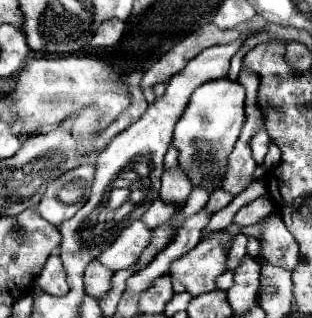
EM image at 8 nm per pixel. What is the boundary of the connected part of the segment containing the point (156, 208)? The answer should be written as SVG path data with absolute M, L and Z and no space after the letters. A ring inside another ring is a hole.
M160 197L150 205L150 209L142 215L144 219L144 225L148 227L156 227L156 225L162 225L164 221L168 221L168 217L172 217L176 211L176 207L172 207L172 203L164 203Z

